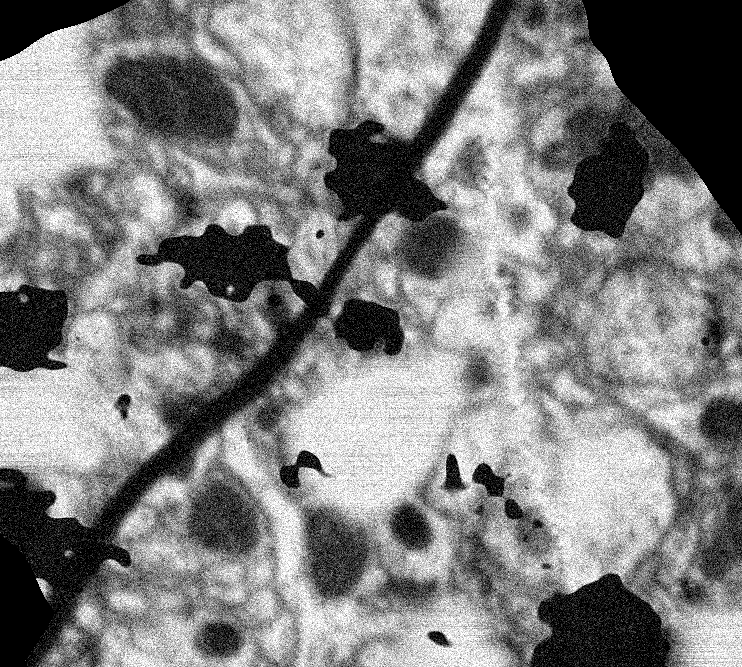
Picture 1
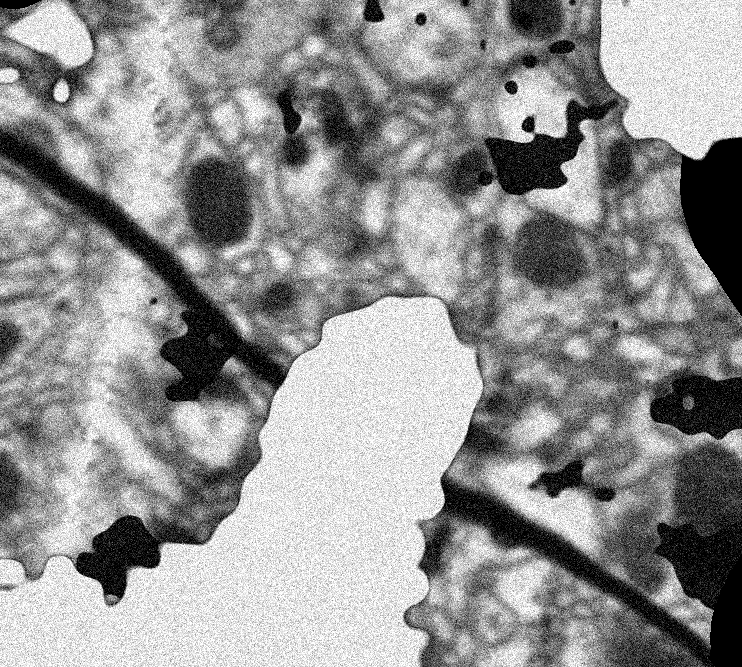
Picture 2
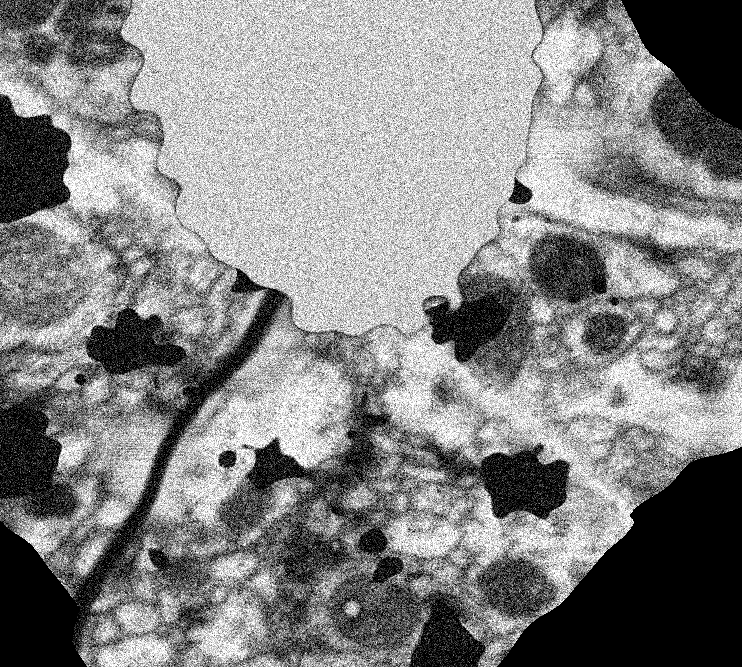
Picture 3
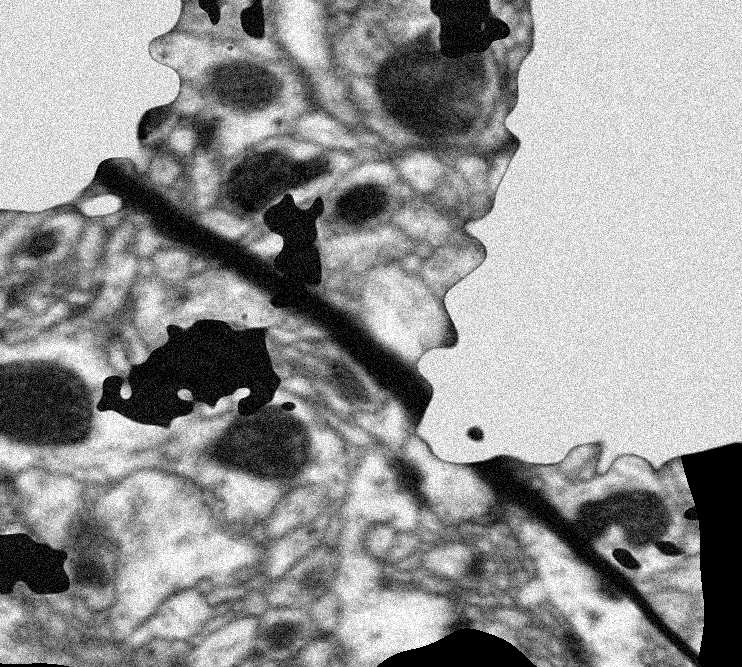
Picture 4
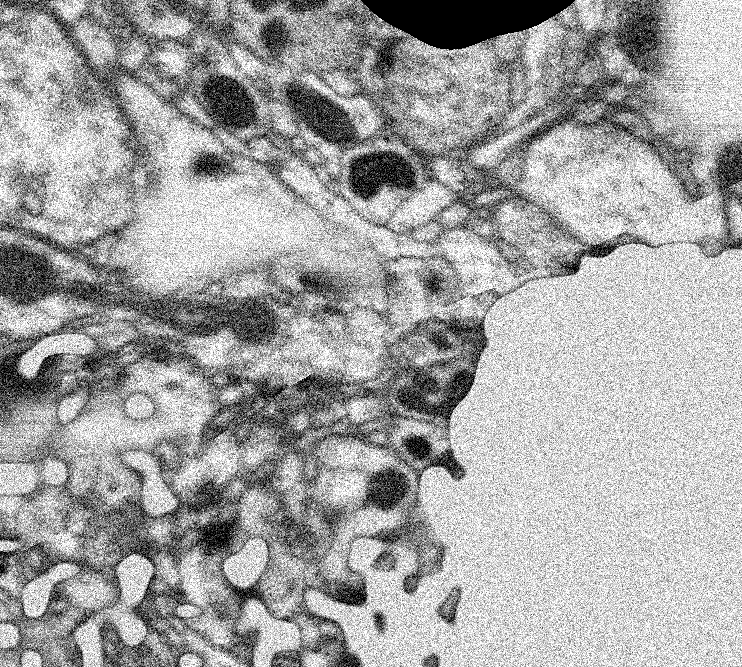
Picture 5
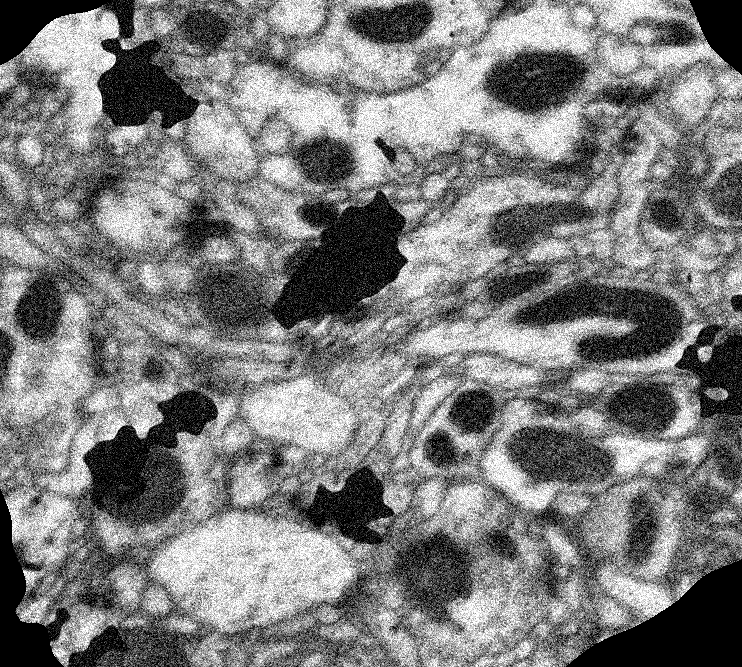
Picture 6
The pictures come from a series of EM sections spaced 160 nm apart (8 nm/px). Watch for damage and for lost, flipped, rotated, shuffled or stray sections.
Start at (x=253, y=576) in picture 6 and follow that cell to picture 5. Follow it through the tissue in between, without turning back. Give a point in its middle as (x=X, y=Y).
(x=610, y=192)

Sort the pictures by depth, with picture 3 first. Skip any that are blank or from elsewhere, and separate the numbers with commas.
3, 2, 1, 5, 6, 4

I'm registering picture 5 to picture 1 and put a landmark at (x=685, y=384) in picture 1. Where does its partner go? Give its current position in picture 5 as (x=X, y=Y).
(x=508, y=70)

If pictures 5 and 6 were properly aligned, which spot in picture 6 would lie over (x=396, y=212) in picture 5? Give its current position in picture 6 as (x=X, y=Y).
(x=426, y=413)

